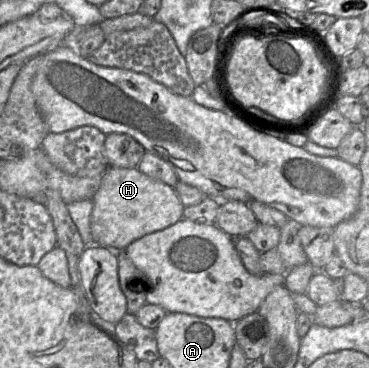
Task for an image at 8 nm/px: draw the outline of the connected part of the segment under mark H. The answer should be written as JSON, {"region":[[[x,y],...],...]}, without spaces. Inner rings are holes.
{"region":[[[108,167],[92,201],[90,229],[93,245],[115,252],[124,251],[133,241],[183,218],[184,206],[174,188],[148,177],[137,168]]]}

